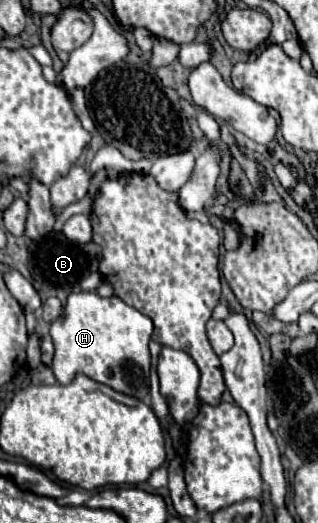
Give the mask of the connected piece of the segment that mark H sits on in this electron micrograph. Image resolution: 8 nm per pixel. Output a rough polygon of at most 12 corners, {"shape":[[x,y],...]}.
{"shape":[[68,296],[50,326],[60,384],[78,372],[148,400],[152,320]]}

